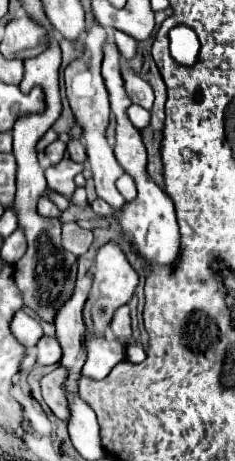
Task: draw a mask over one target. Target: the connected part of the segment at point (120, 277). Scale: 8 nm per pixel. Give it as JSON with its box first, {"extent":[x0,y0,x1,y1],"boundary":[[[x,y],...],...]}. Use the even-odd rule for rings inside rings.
{"extent":[83,243,139,335],"boundary":[[[115,243],[103,245],[95,255],[93,287],[91,287],[87,303],[83,307],[83,319],[85,319],[87,331],[93,335],[103,335],[109,329],[109,323],[111,323],[117,307],[125,305],[133,297],[137,283],[139,283],[139,277],[137,277],[135,269],[129,265],[129,261],[125,259],[123,251]]]}

